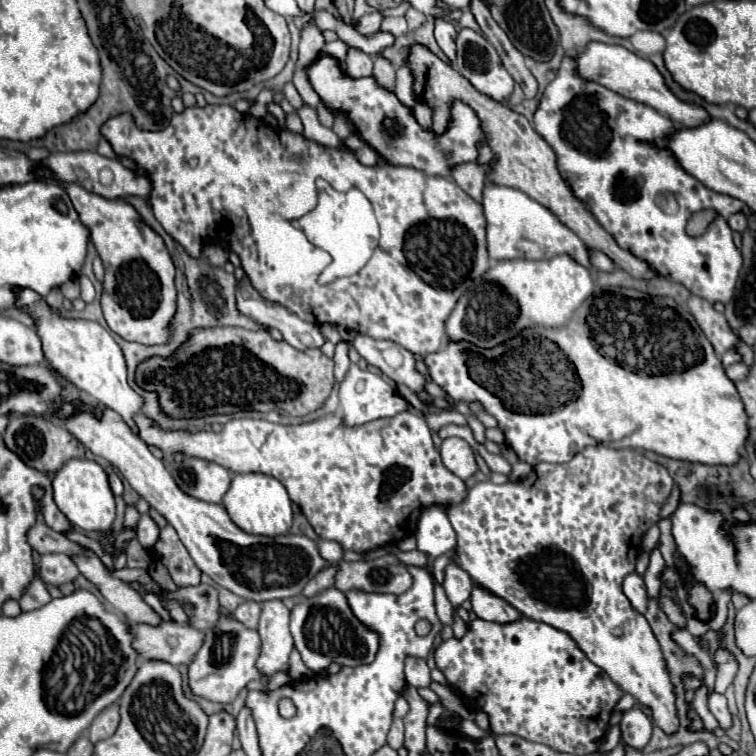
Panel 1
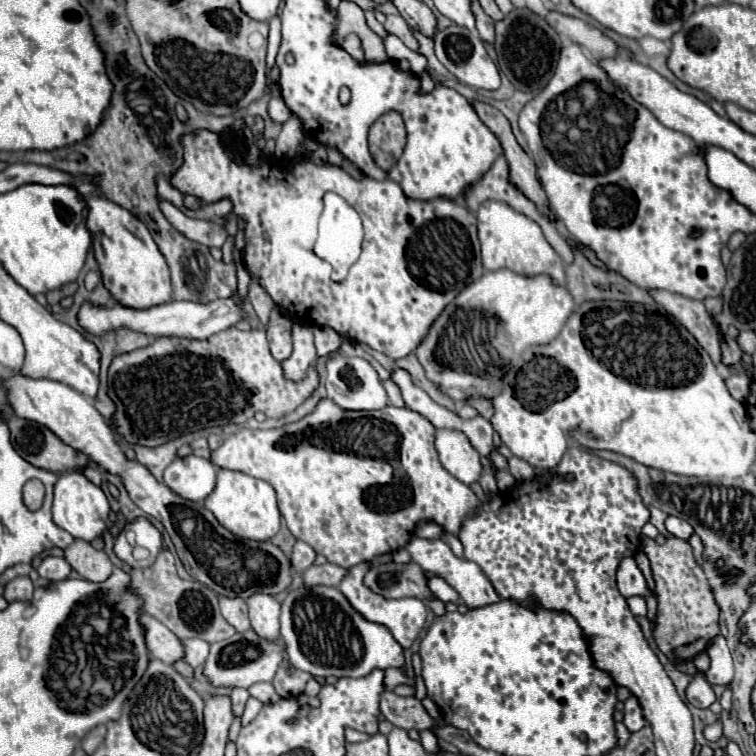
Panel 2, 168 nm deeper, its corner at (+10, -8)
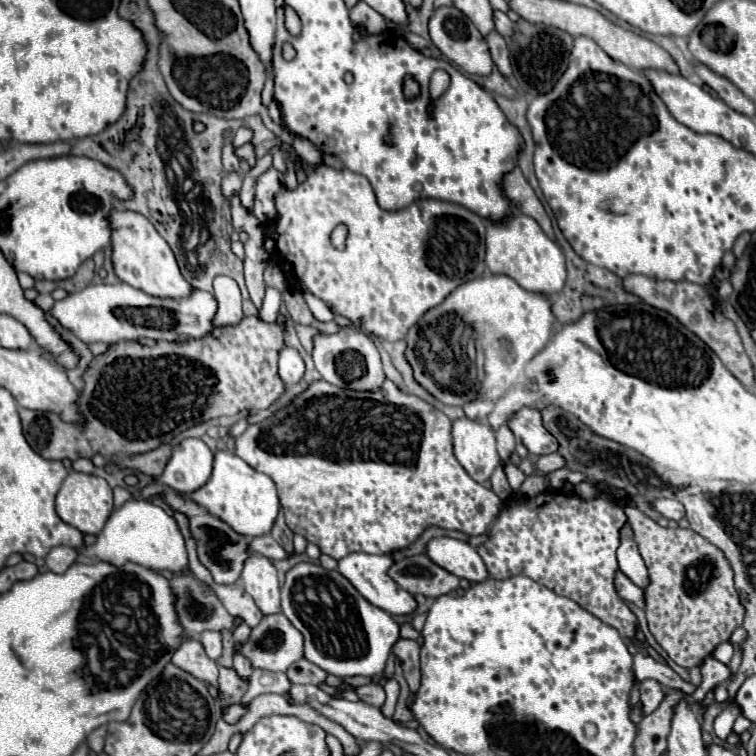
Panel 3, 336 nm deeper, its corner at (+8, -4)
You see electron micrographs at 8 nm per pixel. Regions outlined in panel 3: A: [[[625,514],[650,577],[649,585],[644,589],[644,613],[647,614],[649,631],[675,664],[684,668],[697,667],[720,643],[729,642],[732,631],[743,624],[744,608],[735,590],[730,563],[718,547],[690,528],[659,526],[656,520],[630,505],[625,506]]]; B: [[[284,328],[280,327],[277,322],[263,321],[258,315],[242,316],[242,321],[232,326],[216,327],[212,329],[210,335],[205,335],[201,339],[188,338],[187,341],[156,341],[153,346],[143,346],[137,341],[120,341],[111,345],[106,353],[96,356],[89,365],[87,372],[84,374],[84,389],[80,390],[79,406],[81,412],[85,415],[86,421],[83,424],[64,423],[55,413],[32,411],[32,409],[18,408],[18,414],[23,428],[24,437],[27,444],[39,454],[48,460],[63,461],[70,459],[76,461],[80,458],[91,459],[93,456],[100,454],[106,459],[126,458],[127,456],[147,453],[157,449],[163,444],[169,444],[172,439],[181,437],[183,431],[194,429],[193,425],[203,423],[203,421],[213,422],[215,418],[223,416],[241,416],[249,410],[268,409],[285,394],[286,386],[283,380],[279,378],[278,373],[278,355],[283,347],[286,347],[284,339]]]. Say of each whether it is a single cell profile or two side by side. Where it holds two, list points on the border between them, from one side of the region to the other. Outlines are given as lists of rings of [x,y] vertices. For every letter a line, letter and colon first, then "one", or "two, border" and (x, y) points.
A: one
B: one

